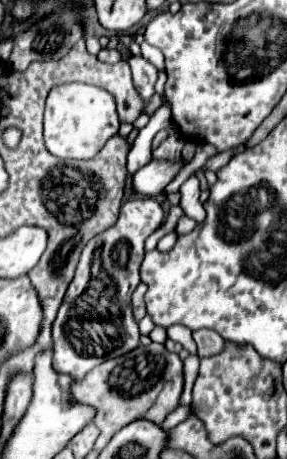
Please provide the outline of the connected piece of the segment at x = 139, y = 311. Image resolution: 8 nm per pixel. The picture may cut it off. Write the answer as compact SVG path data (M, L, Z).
M140 282L138 288L132 294L132 308L134 308L134 318L140 320L146 314L146 306L144 306L144 292L146 292L146 284Z

